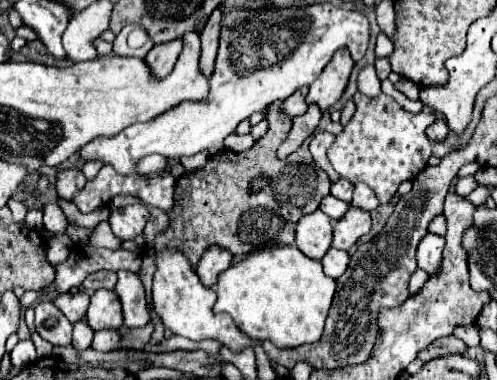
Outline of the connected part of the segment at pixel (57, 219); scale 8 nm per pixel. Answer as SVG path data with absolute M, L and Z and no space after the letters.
M47 204L43 208L43 224L47 230L57 234L57 232L63 232L67 228L67 218L57 204Z

